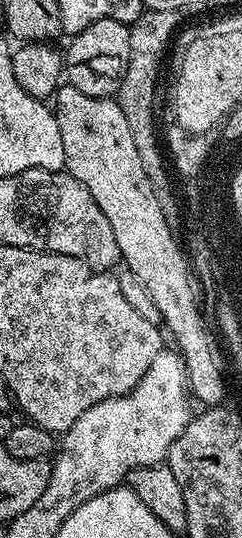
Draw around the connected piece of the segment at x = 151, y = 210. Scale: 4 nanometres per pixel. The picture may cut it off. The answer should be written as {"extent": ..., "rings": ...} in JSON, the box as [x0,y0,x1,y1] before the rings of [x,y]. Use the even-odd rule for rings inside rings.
{"extent":[53,86,226,406],"rings":[[[69,86],[59,87],[57,100],[58,108],[53,109],[53,114],[60,126],[60,142],[64,142],[65,171],[96,198],[96,206],[104,210],[111,223],[125,267],[136,274],[136,278],[144,282],[144,290],[152,294],[165,331],[170,331],[178,343],[177,351],[186,366],[189,395],[204,406],[221,405],[226,396],[226,376],[218,361],[220,340],[214,337],[215,329],[210,329],[209,322],[202,317],[202,304],[186,261],[187,253],[184,248],[182,253],[174,237],[175,229],[164,218],[164,210],[140,162],[136,142],[132,142],[132,130],[128,130],[124,110],[120,110],[117,99],[80,94],[80,90]]]}

